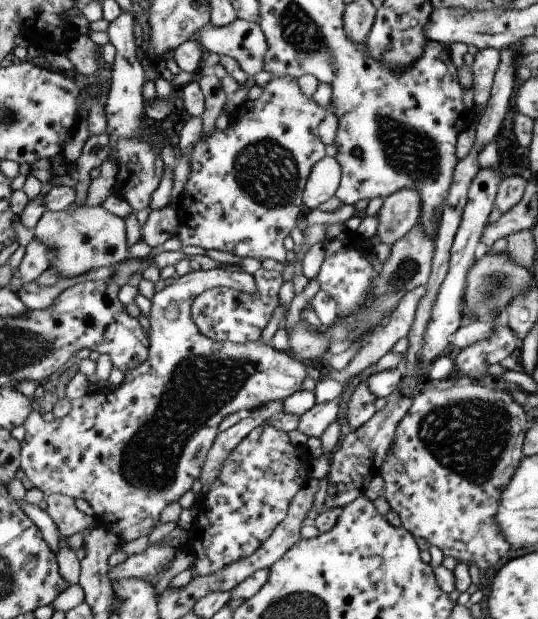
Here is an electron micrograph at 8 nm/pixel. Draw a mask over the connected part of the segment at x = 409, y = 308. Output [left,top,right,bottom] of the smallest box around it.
[329,285,428,385]

